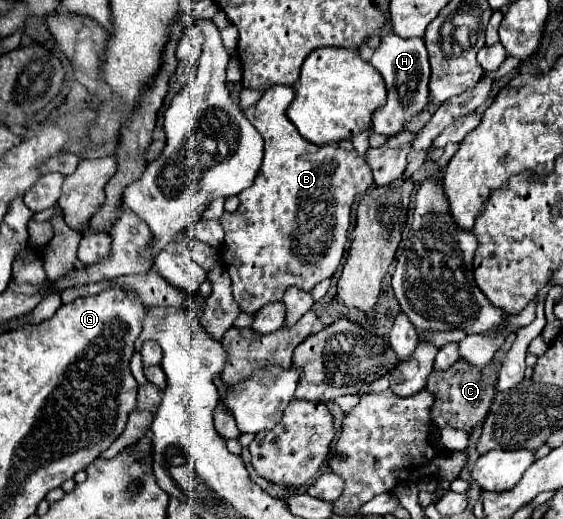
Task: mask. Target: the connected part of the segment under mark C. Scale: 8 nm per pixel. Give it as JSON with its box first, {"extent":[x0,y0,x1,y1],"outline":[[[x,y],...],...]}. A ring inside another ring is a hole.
{"extent":[427,358,497,434],"outline":[[[461,358],[443,372],[431,372],[427,378],[427,390],[433,392],[437,398],[431,410],[433,422],[439,428],[457,428],[471,434],[475,426],[483,424],[491,400],[495,396],[495,386],[497,386],[497,360],[491,360],[487,366],[477,368]]]}

